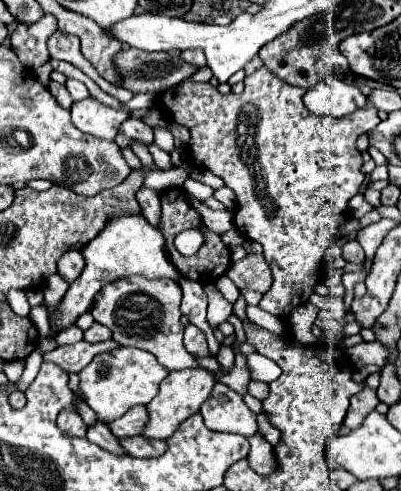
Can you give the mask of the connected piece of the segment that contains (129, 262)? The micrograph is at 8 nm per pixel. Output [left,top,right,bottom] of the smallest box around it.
[45,216,181,338]

